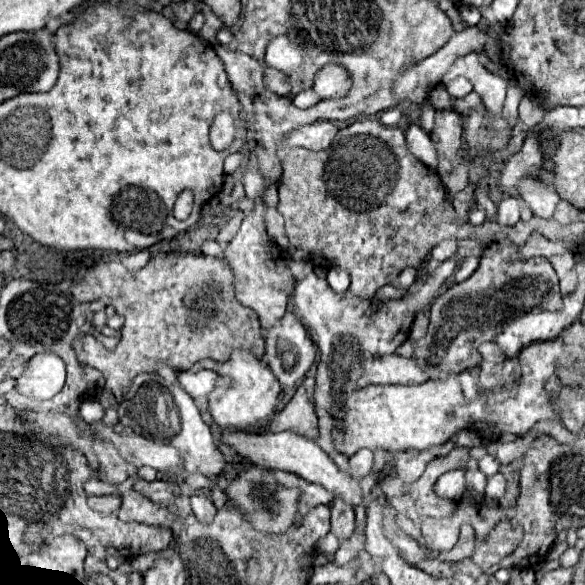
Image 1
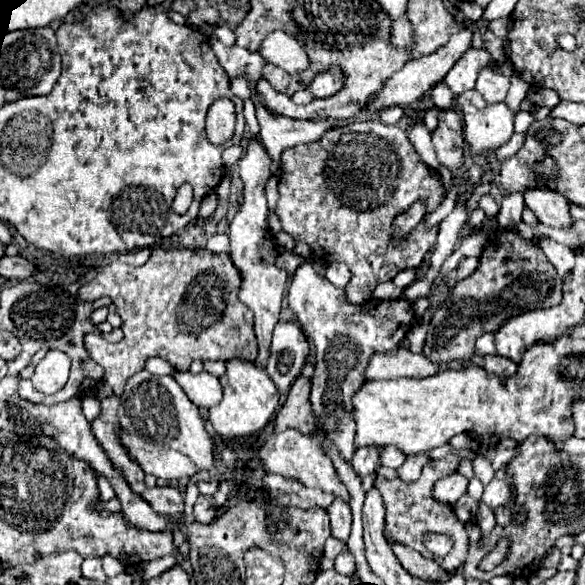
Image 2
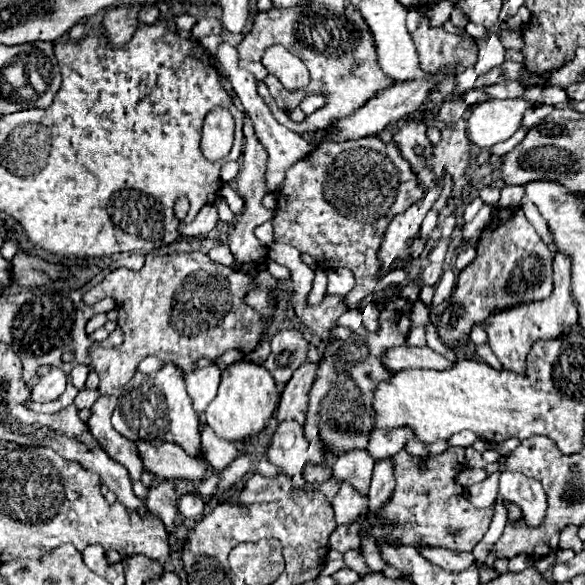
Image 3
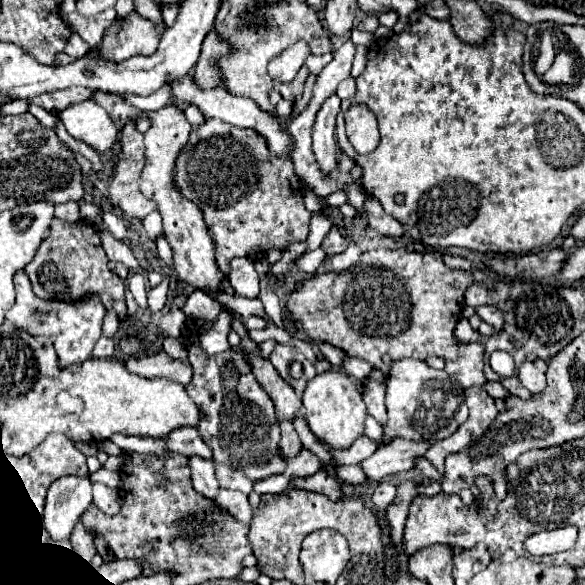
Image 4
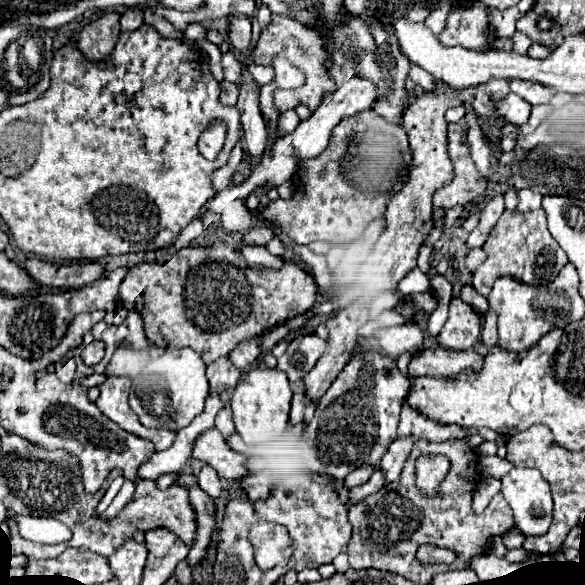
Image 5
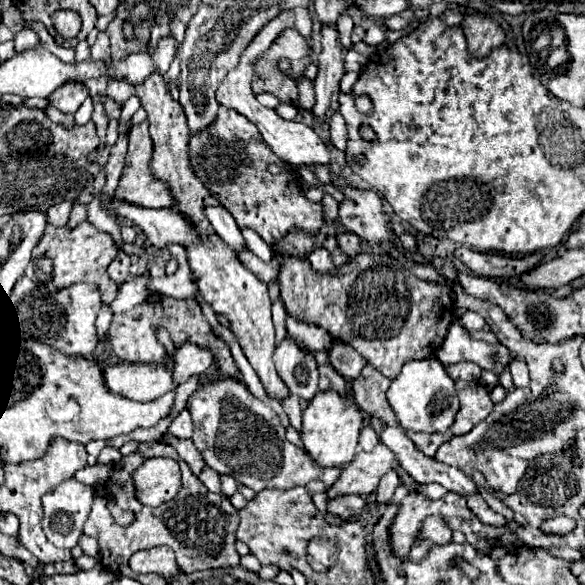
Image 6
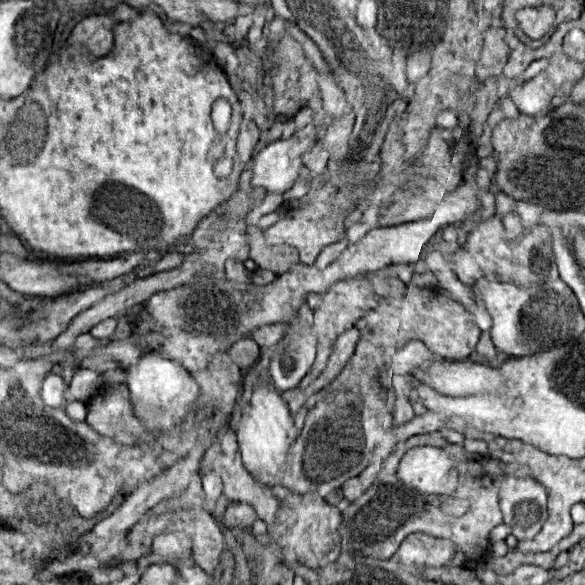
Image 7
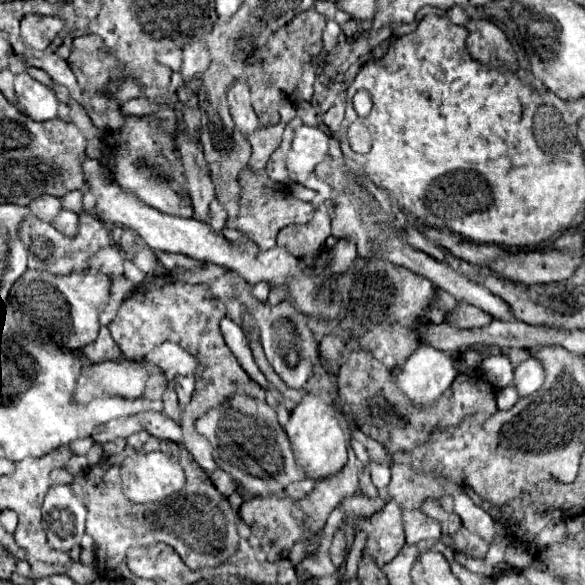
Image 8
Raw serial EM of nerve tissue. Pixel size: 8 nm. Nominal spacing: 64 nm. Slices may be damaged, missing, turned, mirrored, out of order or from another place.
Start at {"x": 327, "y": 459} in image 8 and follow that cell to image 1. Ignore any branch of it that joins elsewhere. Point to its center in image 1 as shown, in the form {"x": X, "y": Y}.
{"x": 247, "y": 392}

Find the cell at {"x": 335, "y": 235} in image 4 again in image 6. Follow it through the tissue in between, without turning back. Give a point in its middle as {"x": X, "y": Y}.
{"x": 348, "y": 243}

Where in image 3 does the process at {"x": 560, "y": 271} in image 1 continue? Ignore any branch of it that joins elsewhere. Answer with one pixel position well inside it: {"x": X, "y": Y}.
{"x": 533, "y": 216}

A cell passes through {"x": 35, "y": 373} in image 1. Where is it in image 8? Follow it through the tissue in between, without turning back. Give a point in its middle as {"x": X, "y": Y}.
{"x": 528, "y": 377}

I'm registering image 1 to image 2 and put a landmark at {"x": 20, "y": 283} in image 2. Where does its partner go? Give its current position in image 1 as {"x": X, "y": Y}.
{"x": 16, "y": 281}

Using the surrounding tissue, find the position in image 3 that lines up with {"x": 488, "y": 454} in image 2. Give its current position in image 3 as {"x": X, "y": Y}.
{"x": 497, "y": 448}

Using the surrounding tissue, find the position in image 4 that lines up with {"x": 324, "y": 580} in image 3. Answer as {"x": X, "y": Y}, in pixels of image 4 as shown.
{"x": 262, "y": 583}

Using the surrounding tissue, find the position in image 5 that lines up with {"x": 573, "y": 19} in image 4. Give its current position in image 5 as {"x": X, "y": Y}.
{"x": 2, "y": 27}

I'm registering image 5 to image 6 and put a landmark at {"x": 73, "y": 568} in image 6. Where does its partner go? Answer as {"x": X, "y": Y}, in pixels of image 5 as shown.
{"x": 523, "y": 558}

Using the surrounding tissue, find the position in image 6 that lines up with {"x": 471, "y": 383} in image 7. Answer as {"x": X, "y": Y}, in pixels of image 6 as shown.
{"x": 118, "y": 388}

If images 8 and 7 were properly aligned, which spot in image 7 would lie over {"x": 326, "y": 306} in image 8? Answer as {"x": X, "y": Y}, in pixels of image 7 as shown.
{"x": 251, "y": 316}

